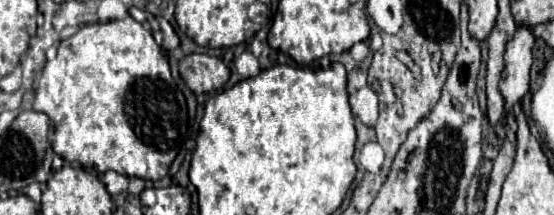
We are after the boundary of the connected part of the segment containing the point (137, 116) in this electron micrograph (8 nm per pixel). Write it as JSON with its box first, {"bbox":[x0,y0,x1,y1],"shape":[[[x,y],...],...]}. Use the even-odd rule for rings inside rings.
{"bbox":[34,16,188,180],"shape":[[[132,16],[86,24],[74,36],[62,40],[56,58],[46,62],[38,78],[34,110],[44,112],[50,118],[50,144],[64,160],[80,162],[100,174],[114,170],[118,174],[146,180],[160,180],[168,174],[188,130],[186,100],[170,74],[168,60],[162,56],[152,32]]]}

